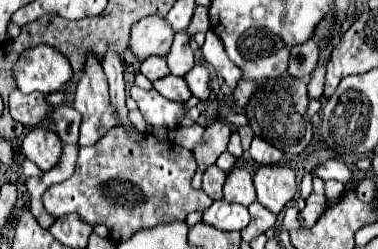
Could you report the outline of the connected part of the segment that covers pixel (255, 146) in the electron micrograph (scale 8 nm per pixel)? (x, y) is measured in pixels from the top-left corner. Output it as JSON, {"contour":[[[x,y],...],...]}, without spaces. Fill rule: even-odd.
{"contour":[[[260,137],[252,139],[250,145],[250,157],[258,163],[258,165],[276,165],[282,159],[284,153],[280,153],[280,149],[276,149],[274,145],[268,145],[266,141],[262,141]]]}

